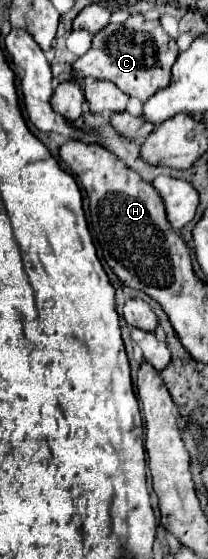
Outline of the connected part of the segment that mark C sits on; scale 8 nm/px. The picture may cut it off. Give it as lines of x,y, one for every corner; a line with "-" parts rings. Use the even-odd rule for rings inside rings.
132,16
122,24
108,24
92,40
90,50
72,64
72,76
82,80
86,76
94,80
110,80
128,96
146,102
158,88
168,86
170,68
178,58
176,40
170,38
158,20
146,20

